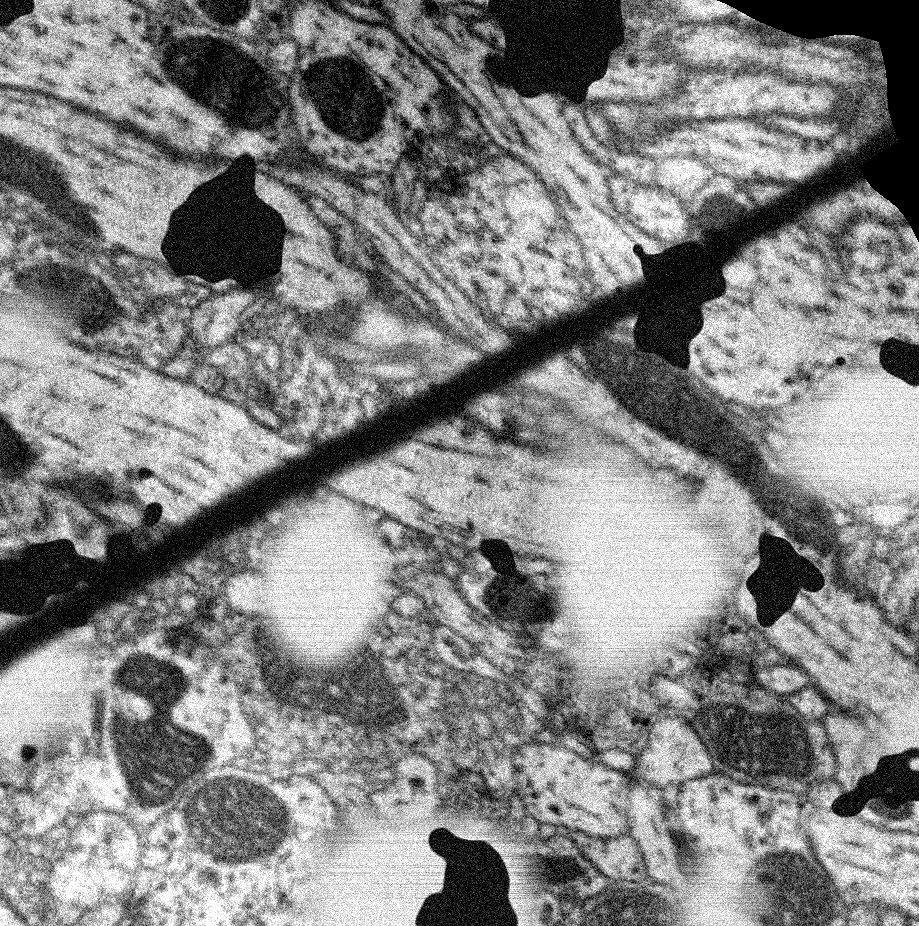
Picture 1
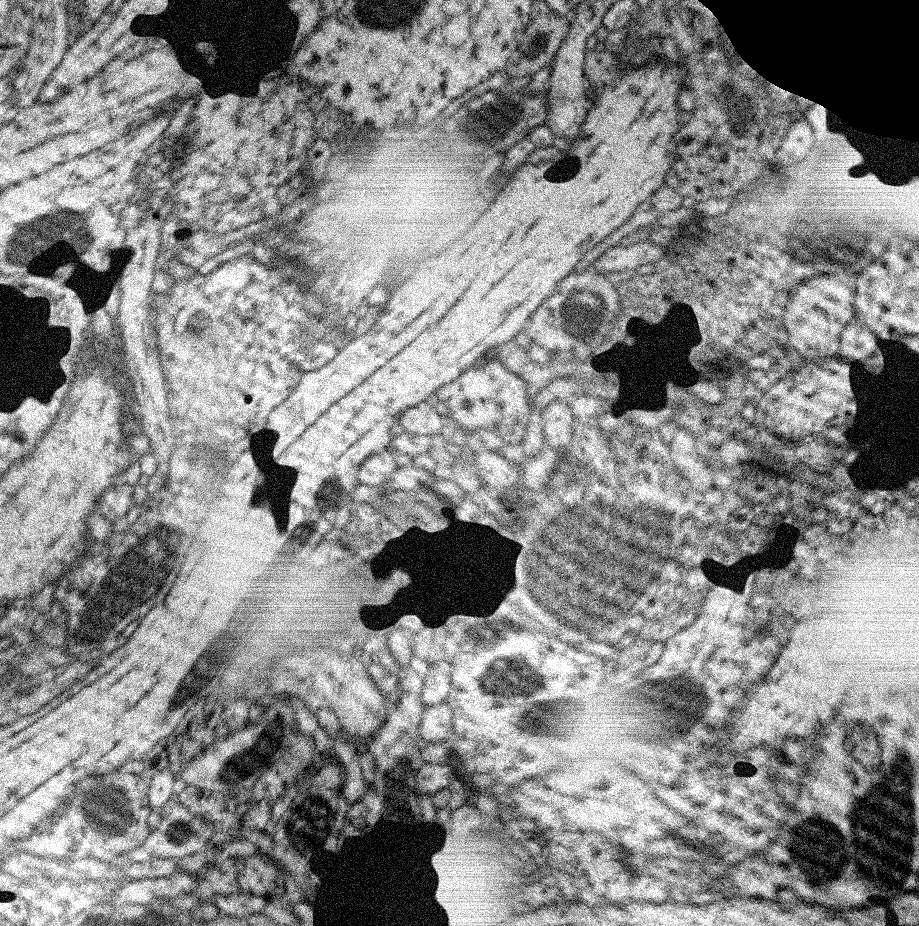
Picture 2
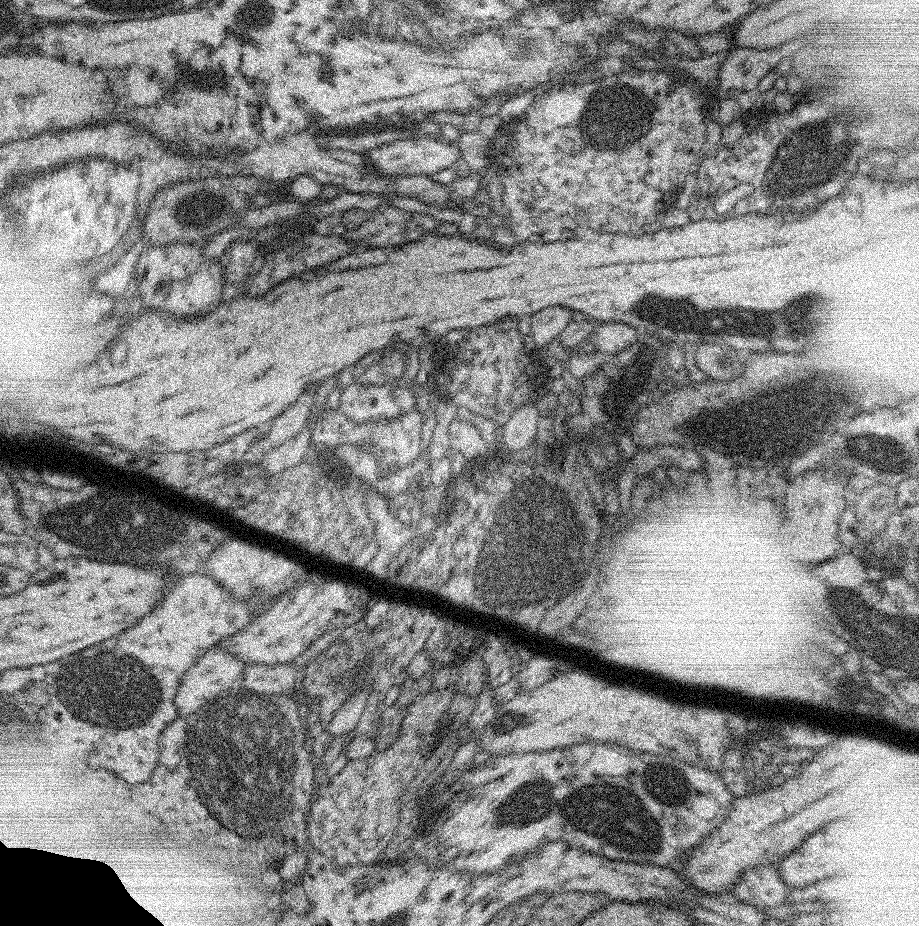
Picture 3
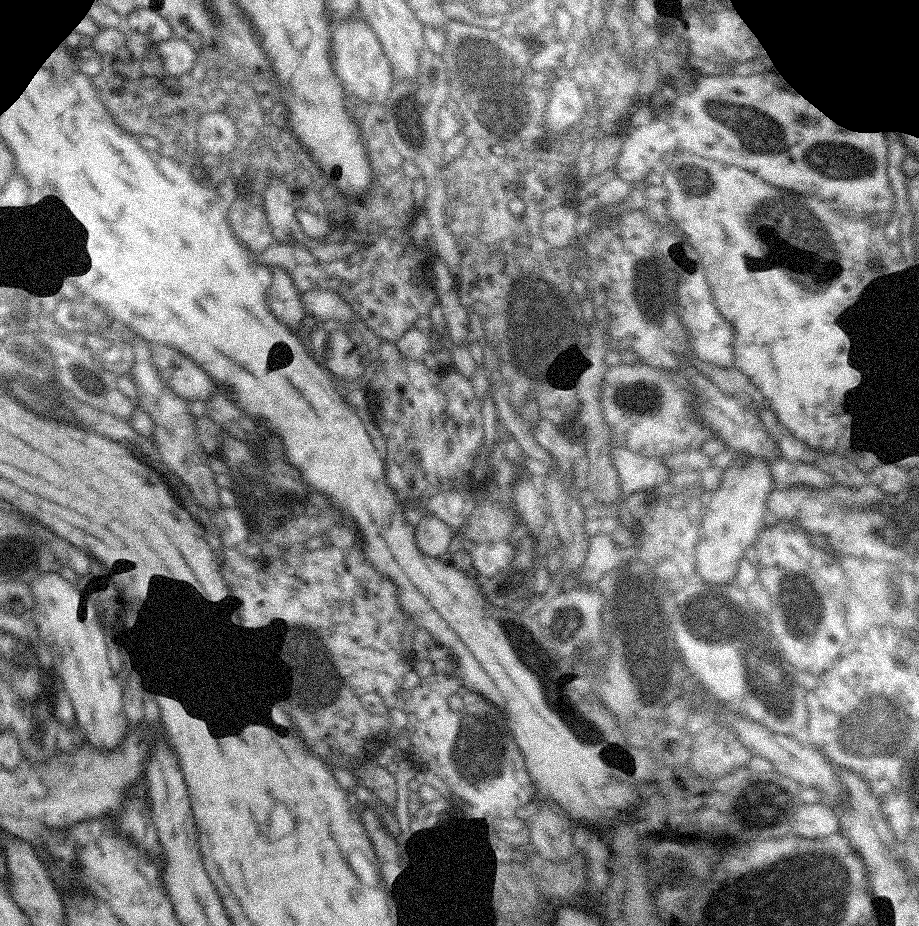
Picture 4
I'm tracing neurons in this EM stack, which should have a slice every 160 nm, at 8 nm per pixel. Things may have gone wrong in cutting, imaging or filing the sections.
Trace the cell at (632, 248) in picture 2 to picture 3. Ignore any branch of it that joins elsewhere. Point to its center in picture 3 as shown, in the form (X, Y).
(293, 451)

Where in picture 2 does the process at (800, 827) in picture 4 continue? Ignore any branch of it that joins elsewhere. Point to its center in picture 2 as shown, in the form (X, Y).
(161, 787)

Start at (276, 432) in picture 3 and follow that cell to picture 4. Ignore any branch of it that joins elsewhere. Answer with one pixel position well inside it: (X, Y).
(284, 296)

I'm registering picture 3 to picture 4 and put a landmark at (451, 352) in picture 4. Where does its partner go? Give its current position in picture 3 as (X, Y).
(477, 448)

